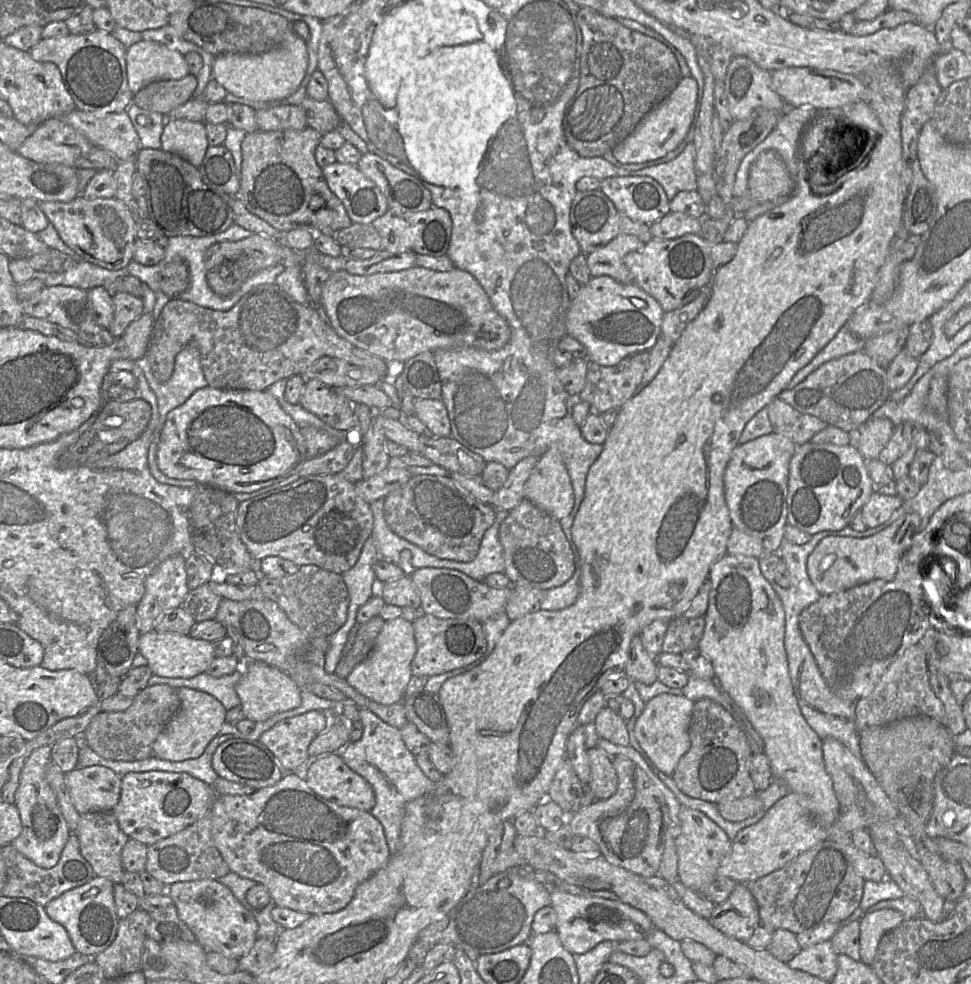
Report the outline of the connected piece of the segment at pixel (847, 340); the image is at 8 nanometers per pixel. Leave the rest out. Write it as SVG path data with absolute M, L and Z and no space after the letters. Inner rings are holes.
M843 326L835 337L793 376L786 389L793 389L823 363L847 354L862 351L864 345L865 340L858 338L846 326Z

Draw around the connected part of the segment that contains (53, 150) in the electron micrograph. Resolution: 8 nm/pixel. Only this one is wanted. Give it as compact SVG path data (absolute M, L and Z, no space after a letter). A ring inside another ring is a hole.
M60 118L41 123L21 144L17 153L37 163L74 167L77 160L91 150L90 141Z

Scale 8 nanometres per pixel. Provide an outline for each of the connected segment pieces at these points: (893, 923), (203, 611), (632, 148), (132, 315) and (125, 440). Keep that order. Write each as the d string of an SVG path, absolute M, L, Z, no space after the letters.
M881 909L868 913L860 920L860 956L861 961L872 965L882 937L904 921L900 912L893 909Z
M204 584L188 592L181 605L196 622L215 619L221 597Z
M691 76L682 77L671 94L652 108L633 132L612 149L613 156L621 163L642 163L665 156L677 148L687 135L697 107L697 82Z
M126 292L111 293L114 304L114 318L107 330L116 339L128 325L143 314L144 305L140 297Z
M140 398L127 402L108 401L94 424L58 456L58 467L69 469L85 466L116 454L141 436L148 426L151 413L151 406Z

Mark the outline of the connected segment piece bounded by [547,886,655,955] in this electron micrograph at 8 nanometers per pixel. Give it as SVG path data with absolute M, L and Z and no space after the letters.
M547 886L551 906L556 913L554 931L563 947L573 955L584 954L603 941L620 943L644 939L654 925L650 918L632 906L614 900L574 895L554 886Z

